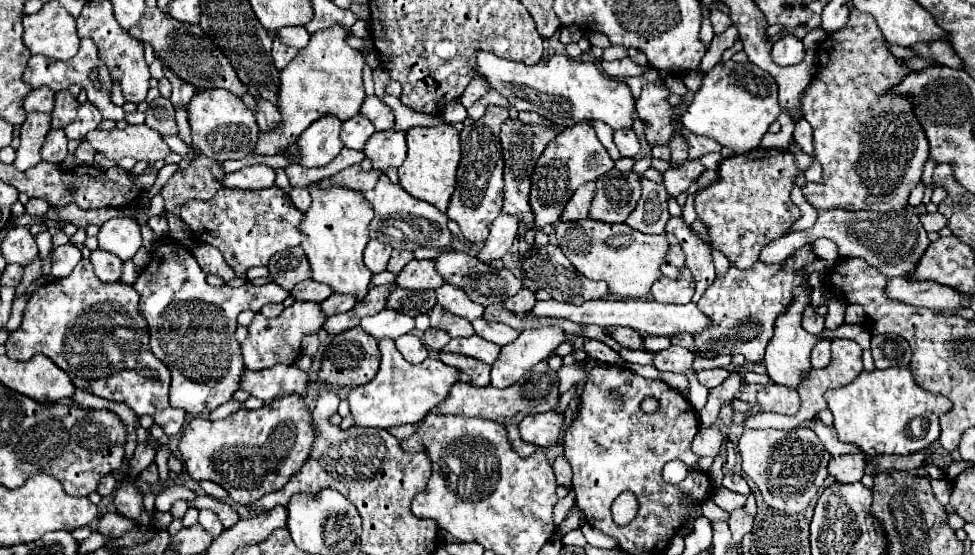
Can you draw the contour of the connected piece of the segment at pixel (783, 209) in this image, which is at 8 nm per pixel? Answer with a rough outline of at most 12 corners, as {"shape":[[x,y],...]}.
{"shape":[[787,149],[723,159],[695,193],[737,269],[799,219]]}

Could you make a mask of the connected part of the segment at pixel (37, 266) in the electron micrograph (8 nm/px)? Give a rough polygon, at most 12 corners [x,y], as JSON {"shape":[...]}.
{"shape":[[41,259],[25,267],[23,279],[15,289],[17,297],[41,275]]}

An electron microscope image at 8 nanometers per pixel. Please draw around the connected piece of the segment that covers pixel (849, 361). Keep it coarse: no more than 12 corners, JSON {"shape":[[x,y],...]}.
{"shape":[[831,339],[831,363],[803,379],[793,417],[757,413],[751,429],[795,429],[827,403],[827,389],[849,385],[863,371],[863,349]]}

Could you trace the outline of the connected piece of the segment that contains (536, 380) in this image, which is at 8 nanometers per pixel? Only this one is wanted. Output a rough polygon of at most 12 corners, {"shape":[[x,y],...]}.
{"shape":[[537,363],[519,383],[457,381],[431,413],[519,425],[557,407],[557,373]]}

